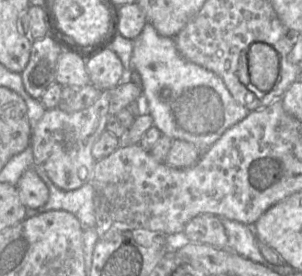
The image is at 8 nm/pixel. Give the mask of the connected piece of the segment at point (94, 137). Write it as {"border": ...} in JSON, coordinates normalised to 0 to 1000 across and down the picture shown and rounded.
{"border":[[[368,326],[338,330],[298,388],[228,409],[199,391],[156,395],[103,493],[116,591],[136,601],[169,656],[199,685],[232,692],[308,652],[318,580],[305,536],[344,475],[364,417]]]}

